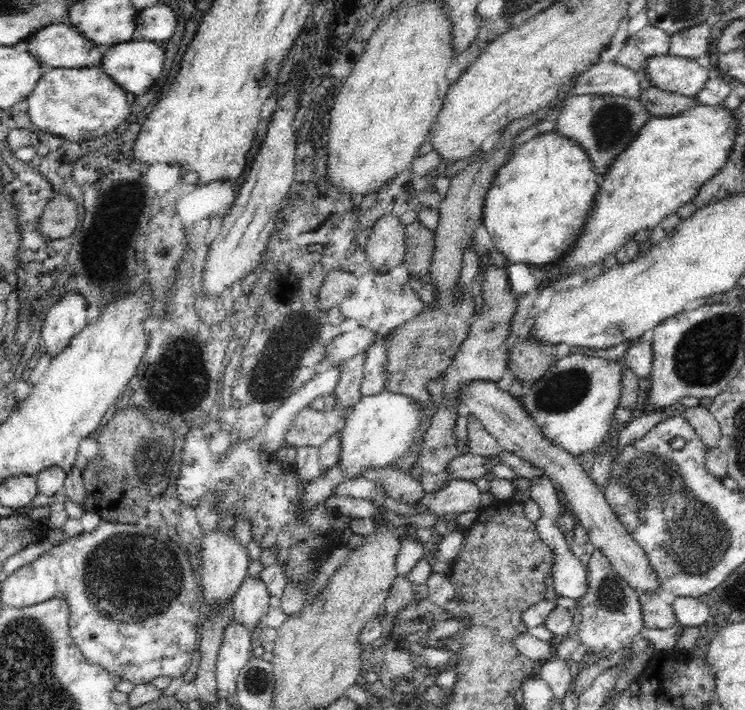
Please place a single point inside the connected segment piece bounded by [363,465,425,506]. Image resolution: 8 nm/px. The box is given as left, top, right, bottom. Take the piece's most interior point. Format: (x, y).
(401, 486)

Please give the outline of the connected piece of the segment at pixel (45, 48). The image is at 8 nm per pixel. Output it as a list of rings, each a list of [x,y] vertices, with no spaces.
[[[66,21],[34,32],[22,47],[34,55],[45,70],[100,67],[103,54],[102,48],[84,38]]]

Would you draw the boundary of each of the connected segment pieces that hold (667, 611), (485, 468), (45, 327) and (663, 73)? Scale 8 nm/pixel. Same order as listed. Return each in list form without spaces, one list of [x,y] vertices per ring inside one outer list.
[[[659,591],[639,593],[639,601],[643,612],[644,628],[670,628],[678,624],[671,604],[660,597]]]
[[[468,452],[462,453],[461,455],[452,458],[447,466],[447,478],[449,480],[474,480],[477,481],[482,478],[487,472],[491,472],[493,465],[499,462],[494,462],[491,457],[484,457],[478,454],[470,454]]]
[[[70,290],[68,294],[62,294],[48,310],[43,321],[40,340],[43,345],[43,353],[48,360],[54,359],[61,350],[64,350],[74,334],[78,334],[88,318],[87,299],[79,291]]]
[[[668,53],[648,57],[640,73],[651,86],[695,98],[709,79],[708,71],[696,59],[675,57]]]

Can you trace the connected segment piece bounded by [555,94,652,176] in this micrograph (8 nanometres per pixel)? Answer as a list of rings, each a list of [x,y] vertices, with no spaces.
[[[580,94],[565,103],[556,118],[555,131],[558,135],[582,145],[592,160],[593,170],[604,176],[626,150],[639,130],[652,118],[644,105],[635,98],[611,94]]]

